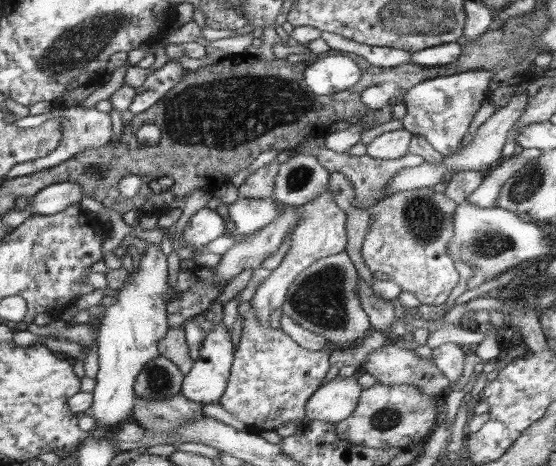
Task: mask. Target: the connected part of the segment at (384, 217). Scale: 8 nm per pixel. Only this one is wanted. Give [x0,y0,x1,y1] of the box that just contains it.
[361,188,461,306]

